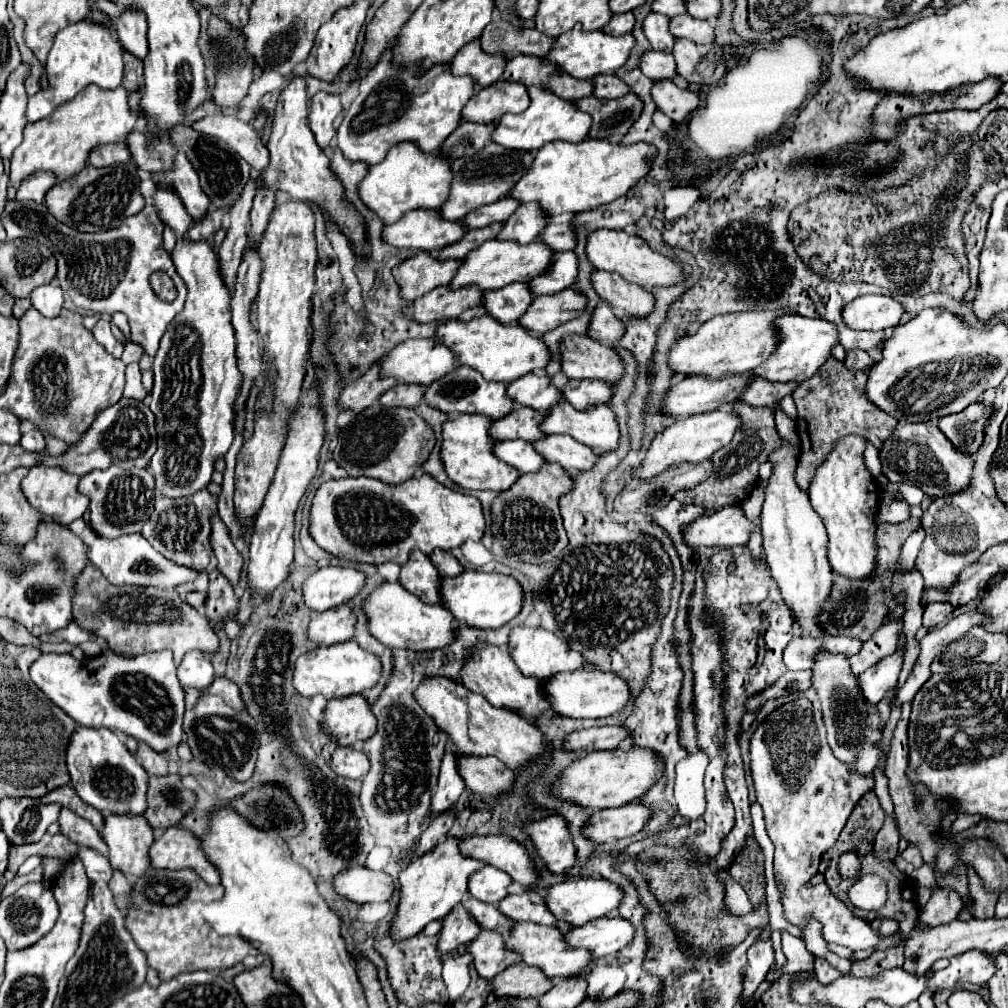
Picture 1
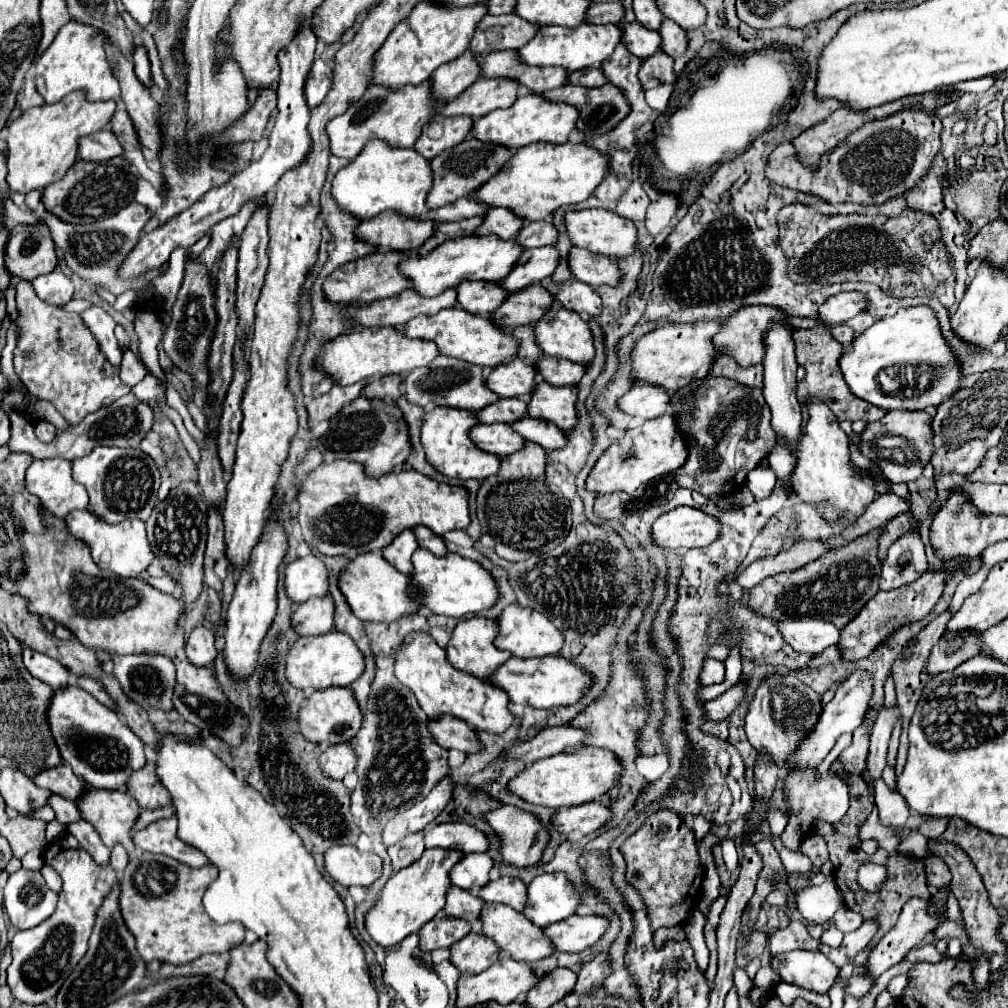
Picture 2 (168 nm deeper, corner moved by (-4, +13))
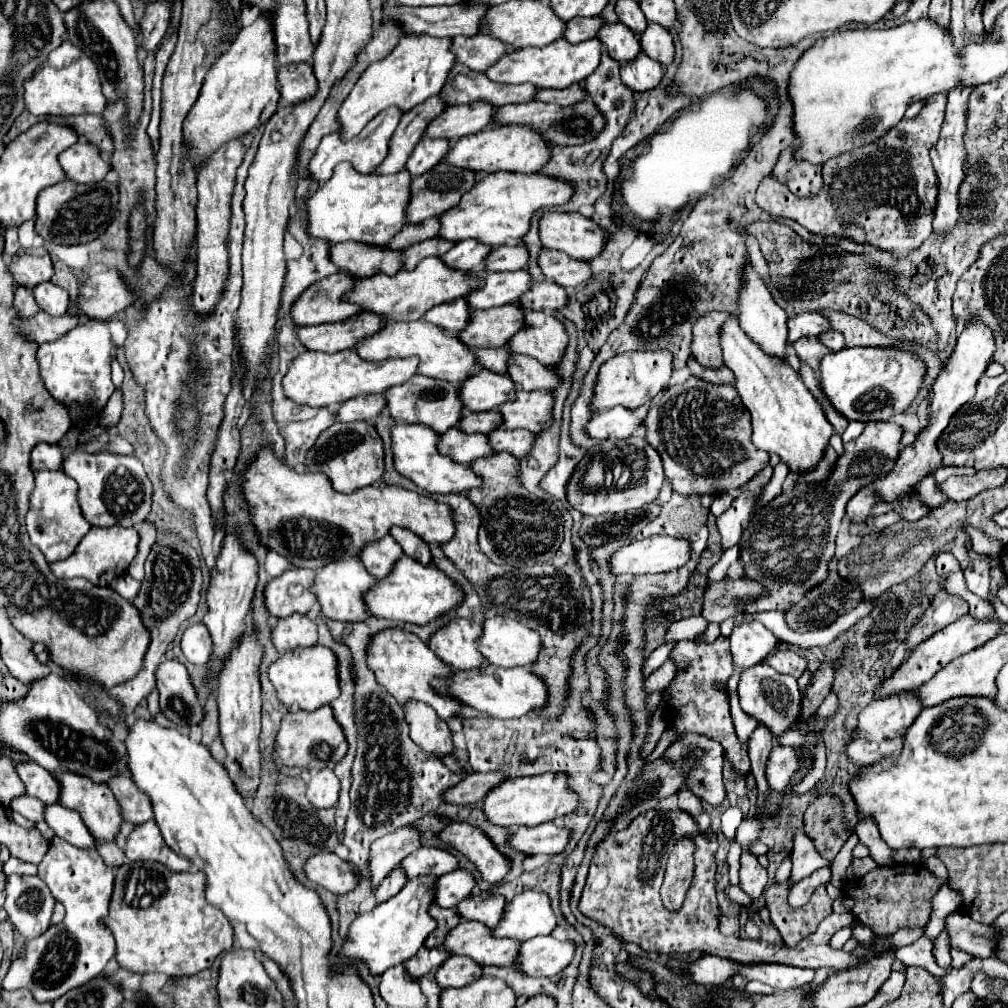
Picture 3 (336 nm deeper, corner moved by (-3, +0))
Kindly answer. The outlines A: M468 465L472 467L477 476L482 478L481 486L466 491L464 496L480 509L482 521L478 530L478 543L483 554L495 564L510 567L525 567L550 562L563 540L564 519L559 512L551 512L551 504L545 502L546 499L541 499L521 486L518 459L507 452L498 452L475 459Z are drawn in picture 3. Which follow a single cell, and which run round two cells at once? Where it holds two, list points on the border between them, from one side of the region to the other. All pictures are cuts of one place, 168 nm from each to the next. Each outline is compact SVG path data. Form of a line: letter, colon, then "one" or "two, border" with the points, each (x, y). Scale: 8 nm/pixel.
A: one

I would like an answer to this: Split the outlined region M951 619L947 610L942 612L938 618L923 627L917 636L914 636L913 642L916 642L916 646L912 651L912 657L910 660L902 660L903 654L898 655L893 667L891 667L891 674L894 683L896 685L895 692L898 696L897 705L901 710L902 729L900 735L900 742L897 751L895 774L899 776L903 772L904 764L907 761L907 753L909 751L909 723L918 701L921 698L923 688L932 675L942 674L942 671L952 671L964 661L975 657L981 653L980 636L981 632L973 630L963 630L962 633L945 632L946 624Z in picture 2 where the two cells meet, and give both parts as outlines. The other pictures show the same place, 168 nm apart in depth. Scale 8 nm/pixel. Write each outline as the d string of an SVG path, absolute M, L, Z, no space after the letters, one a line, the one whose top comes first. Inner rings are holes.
M947 610L942 612L938 618L931 621L930 624L927 624L926 627L923 627L922 630L918 633L917 636L914 636L913 642L916 642L916 646L914 647L914 650L912 651L912 657L910 657L910 660L902 660L903 654L898 655L898 658L896 659L893 667L891 667L891 674L894 683L896 685L895 692L898 696L897 705L899 706L899 710L901 710L901 718L902 718L902 729L900 735L900 742L897 751L897 757L896 757L896 765L895 765L895 774L899 776L903 772L904 764L906 764L907 761L907 753L909 751L909 723L911 723L911 719L913 716L913 713L915 713L915 709L917 706L918 701L921 698L923 688L930 678L930 675L927 674L927 659L929 659L932 648L934 648L934 645L938 643L940 640L940 637L942 637L942 634L945 633L946 630L946 624L948 624L948 621L951 619L949 613Z
M973 630L942 634L927 659L927 674L932 676L942 674L942 671L952 671L964 661L979 655L981 653L980 636L981 632Z

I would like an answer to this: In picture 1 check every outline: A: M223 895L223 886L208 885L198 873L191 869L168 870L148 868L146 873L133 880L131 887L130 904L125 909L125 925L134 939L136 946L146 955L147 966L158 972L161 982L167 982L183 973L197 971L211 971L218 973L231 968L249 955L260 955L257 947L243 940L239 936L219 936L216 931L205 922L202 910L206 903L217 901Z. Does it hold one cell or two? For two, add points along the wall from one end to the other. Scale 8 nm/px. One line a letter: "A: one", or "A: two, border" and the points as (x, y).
A: one

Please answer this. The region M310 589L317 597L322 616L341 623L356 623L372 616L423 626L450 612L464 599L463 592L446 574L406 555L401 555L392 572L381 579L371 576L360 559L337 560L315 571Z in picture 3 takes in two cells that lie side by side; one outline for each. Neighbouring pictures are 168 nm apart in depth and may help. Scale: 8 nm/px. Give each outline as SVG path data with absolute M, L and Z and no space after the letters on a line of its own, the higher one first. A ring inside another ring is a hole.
M401 555L396 565L393 565L392 572L378 579L373 589L369 589L364 595L365 606L370 616L418 626L435 621L462 604L463 599L463 592L446 574L433 565L424 566L406 555Z
M350 558L337 560L317 569L310 589L314 597L317 597L322 616L341 623L356 623L371 617L365 606L364 595L377 583L378 579L365 570L360 559Z

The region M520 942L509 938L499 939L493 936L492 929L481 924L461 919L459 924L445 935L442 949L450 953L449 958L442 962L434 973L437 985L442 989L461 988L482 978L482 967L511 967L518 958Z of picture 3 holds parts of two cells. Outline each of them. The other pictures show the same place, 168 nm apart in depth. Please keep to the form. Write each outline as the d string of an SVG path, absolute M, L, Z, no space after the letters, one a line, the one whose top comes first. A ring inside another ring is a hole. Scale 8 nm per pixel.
M461 919L459 924L445 935L442 949L450 955L467 956L479 965L511 967L518 958L520 942L493 936L492 929Z
M449 955L433 973L440 988L461 988L482 978L482 965L467 956Z

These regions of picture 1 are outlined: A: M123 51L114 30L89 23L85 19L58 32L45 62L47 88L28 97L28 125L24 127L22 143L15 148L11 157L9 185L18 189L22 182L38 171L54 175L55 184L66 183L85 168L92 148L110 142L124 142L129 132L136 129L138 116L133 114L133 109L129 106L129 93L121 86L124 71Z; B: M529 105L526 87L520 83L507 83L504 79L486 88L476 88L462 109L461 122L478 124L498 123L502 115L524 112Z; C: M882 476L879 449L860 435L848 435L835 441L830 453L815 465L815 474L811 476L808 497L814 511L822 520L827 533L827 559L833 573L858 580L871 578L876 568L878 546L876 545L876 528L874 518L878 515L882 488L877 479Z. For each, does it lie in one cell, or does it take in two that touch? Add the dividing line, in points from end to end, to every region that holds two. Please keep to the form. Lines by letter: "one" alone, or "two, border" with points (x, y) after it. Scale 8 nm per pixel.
A: two, border (120, 85), (112, 90), (101, 90), (94, 85), (84, 87), (47, 117), (28, 123)
B: one
C: two, border (865, 439), (862, 454), (864, 464), (876, 479)

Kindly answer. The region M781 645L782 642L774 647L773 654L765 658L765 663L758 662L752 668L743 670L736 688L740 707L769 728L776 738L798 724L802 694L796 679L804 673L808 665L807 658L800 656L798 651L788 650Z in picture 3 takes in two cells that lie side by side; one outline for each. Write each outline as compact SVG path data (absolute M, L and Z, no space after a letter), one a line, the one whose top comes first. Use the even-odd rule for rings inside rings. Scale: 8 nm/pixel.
M782 642L774 647L773 654L765 658L765 663L774 670L798 679L807 669L807 658L800 656L798 651L783 648Z
M758 662L752 668L747 668L741 672L737 685L740 707L758 720L770 732L779 737L783 732L792 730L798 724L801 712L802 694L796 678L781 674L767 663Z

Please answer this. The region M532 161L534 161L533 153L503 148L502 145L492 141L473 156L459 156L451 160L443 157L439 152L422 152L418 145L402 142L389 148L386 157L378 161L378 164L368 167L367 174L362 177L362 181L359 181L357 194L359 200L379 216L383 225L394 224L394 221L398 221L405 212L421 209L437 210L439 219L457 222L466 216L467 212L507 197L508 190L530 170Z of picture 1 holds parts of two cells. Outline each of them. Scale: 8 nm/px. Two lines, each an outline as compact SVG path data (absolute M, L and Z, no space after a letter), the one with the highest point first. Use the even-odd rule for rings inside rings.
M492 141L473 156L451 159L449 161L450 190L447 193L447 200L443 201L442 206L437 210L439 219L457 222L466 216L467 212L507 197L508 190L530 170L532 161L534 161L533 153L503 148L502 145Z
M410 142L395 144L378 164L368 167L357 187L359 200L375 212L383 225L394 224L403 213L421 209L439 210L447 200L450 190L451 171L447 157L437 153L422 152Z

